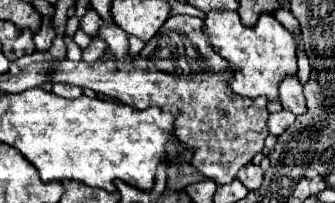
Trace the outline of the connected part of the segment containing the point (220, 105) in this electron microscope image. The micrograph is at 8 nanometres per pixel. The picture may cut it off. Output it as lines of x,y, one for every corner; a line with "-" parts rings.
169,16
167,22
161,26
157,32
157,38
151,38
145,48
139,52
139,56
133,60
129,56
129,46
127,46
127,34
115,26
115,24
103,24
95,38
101,38
107,44
107,52
111,54
111,60
103,58
93,64
87,62
71,62
63,60
57,70
53,70
53,84
71,84
71,86
81,86
81,88
91,88
95,92
103,92
105,96
111,96
123,104
129,104
137,110
157,106
169,114
173,114
173,126
175,126
175,136
179,138
181,144
185,144
189,150
193,150
191,164
205,174
205,178
213,180
217,186
233,182
241,166
247,166
251,158
263,150
263,142
267,138
267,100
265,98
243,98
239,94
233,94
229,88
229,78
233,76
227,68
227,62
215,54
215,50
209,46
209,40
205,38
205,32
201,30
203,20
193,18
193,16

